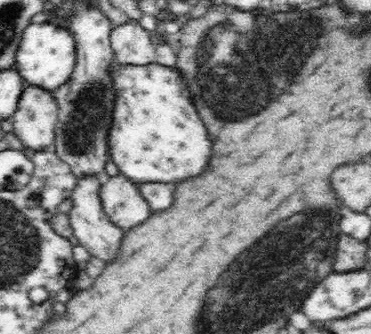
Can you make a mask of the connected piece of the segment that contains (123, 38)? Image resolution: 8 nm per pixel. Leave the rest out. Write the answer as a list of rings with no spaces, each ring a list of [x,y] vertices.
[[[126,23],[112,31],[111,43],[115,57],[121,64],[147,66],[157,63],[156,45],[151,43],[151,32]]]

